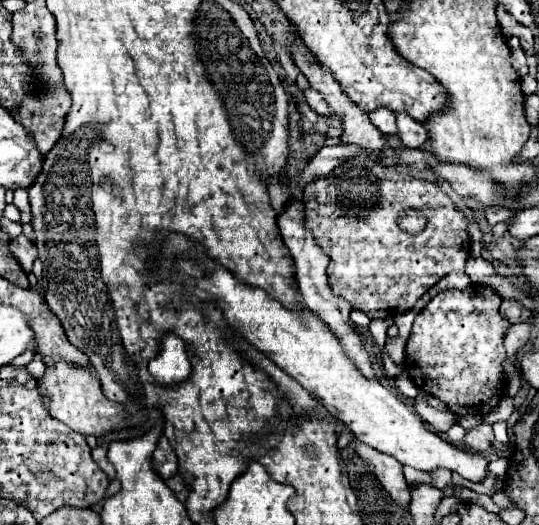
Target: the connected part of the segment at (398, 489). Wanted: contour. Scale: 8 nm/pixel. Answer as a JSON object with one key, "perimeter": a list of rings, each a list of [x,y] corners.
{"perimeter":[[[358,438],[352,440],[352,446],[354,446],[356,454],[374,468],[374,476],[390,492],[390,496],[396,502],[400,502],[400,506],[406,508],[410,504],[410,488],[408,488],[408,482],[406,482],[406,478],[402,474],[402,464],[396,458],[366,446]]]}

